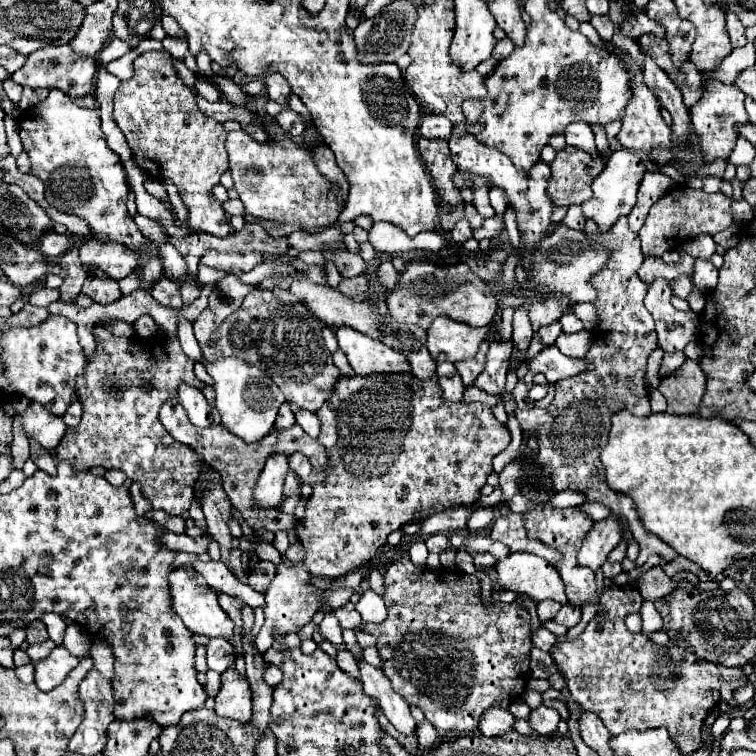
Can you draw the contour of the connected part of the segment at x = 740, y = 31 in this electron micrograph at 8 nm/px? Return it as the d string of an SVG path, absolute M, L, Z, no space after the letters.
M727 13L727 33L731 37L731 45L733 47L743 47L747 43L745 27L741 25L741 21L733 13Z

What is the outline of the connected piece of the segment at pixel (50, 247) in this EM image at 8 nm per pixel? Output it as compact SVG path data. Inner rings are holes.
M55 231L45 233L45 237L41 237L41 241L39 241L39 249L47 257L61 257L71 245L73 245L73 241L69 235L59 235Z

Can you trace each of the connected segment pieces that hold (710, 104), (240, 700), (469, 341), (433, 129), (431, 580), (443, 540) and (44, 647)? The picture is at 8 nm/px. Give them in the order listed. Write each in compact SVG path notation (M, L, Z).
M709 81L699 103L691 107L691 123L693 123L693 131L699 137L699 149L703 151L703 161L711 163L717 159L723 159L723 161L729 159L729 153L733 151L733 145L739 137L735 131L735 125L749 121L745 107L743 107L743 99L745 95L735 85L723 85L719 81Z
M235 665L221 675L221 689L215 697L215 713L227 715L241 723L247 723L253 713L251 689L245 675L241 675Z
M437 317L431 325L431 331L427 333L427 347L431 357L445 355L451 363L463 361L465 357L475 357L479 345L487 339L491 327L471 327L471 325L461 325L459 321L449 321L449 317Z
M427 113L423 119L421 119L421 127L419 127L419 133L425 137L425 139L449 139L451 135L451 121L445 119L443 115L435 115L435 113Z
M403 557L387 567L383 601L389 611L387 621L379 625L365 623L363 629L377 637L383 673L389 677L393 689L407 703L417 705L439 733L469 733L477 729L485 709L507 709L511 697L513 703L523 697L531 677L529 651L533 647L529 629L531 617L523 605L523 597L513 603L489 603L481 599L481 581L475 575L451 569L417 567L409 557Z
M437 533L437 535L429 535L425 539L425 543L427 543L427 549L431 553L443 553L449 547L449 537L443 533Z
M47 639L45 643L31 645L31 647L27 649L27 655L31 657L31 661L41 661L41 659L45 659L53 649L55 649L55 643L53 643L51 639Z

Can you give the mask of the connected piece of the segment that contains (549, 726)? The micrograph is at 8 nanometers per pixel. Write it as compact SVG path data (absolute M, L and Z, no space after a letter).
M541 705L541 707L537 707L537 709L531 711L531 715L529 715L527 721L529 721L529 725L531 725L533 731L537 731L541 735L551 735L557 729L559 719L561 717L559 717L559 713L555 709Z

